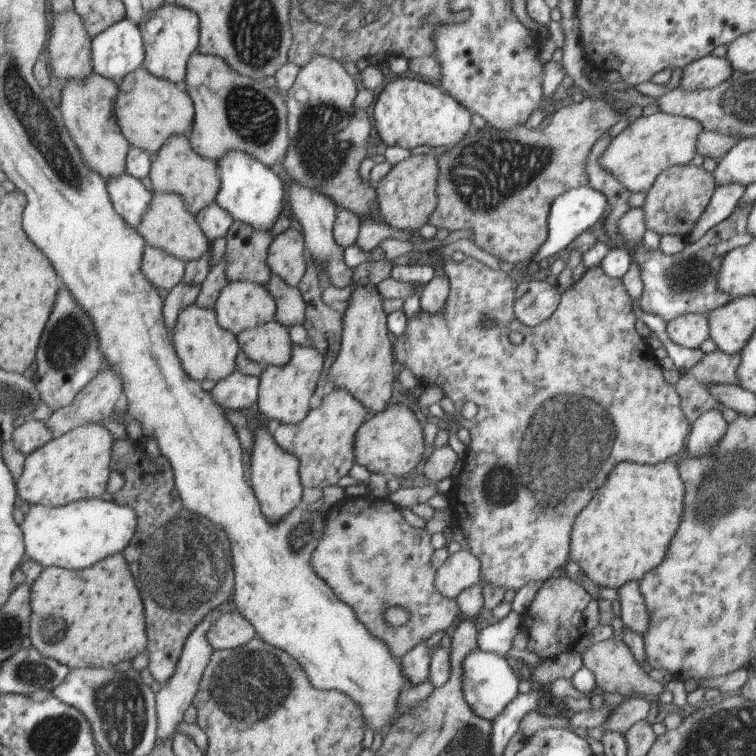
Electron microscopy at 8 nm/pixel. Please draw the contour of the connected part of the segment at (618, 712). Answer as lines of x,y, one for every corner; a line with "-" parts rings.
643,696
626,697
612,710
610,718
603,724
603,728
610,732
617,732
625,736
626,732
640,720
652,718
653,709

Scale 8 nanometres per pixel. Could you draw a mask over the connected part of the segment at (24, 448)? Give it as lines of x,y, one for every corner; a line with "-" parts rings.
29,416
28,421
16,429
16,438
13,441
24,456
30,456
55,438
46,420
36,420

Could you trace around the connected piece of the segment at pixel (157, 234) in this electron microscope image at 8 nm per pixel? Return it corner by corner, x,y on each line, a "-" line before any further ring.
153,192
154,202
144,216
139,231
147,238
148,245
164,248
186,261
200,260
211,250
212,240
200,224
199,218
187,206
182,194

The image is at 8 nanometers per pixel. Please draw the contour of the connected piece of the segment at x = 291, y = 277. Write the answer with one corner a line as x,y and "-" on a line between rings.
292,227
278,235
271,246
268,262
273,272
297,287
307,272
302,233

